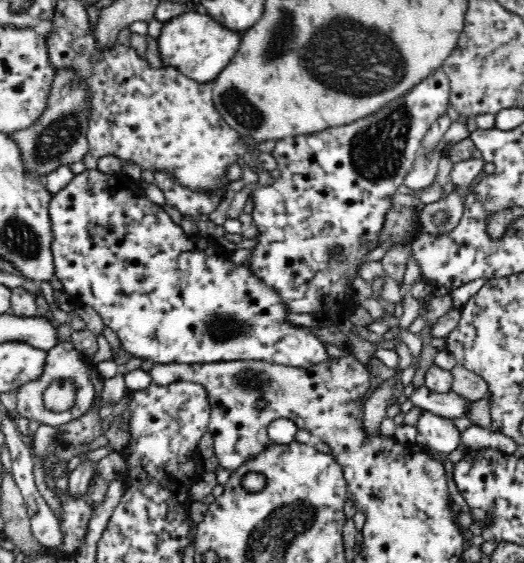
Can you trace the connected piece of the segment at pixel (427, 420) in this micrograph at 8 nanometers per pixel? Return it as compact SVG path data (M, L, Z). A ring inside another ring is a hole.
M424 411L417 421L417 430L431 450L448 455L459 447L461 432L452 419L433 416Z

